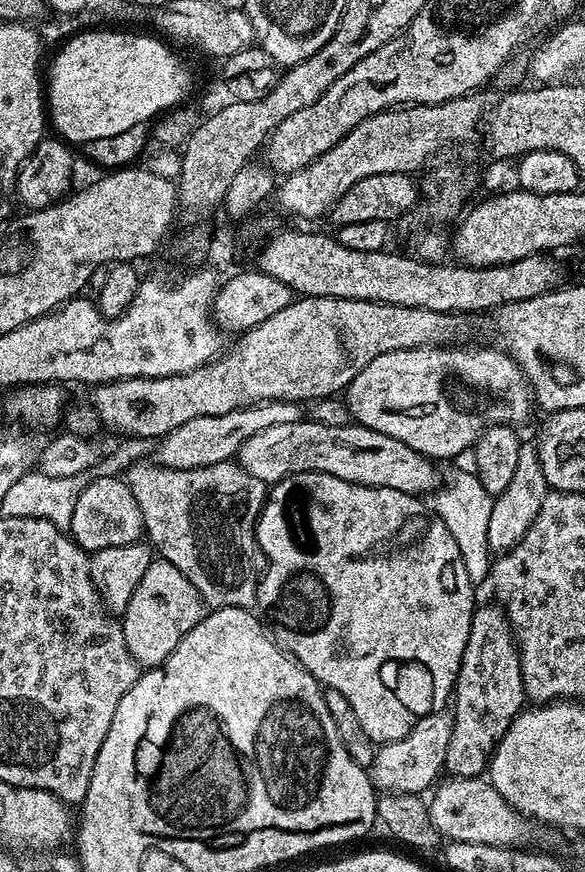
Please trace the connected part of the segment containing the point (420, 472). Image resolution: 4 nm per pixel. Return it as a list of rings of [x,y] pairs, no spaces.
[[[301,418],[289,424],[275,424],[270,430],[246,438],[238,453],[238,463],[246,474],[254,474],[265,486],[277,484],[282,478],[299,472],[334,474],[346,482],[365,484],[377,490],[389,488],[419,497],[420,492],[435,492],[442,480],[437,465],[418,450],[382,434],[378,430],[364,428],[351,422],[344,426],[328,426],[309,418]]]

